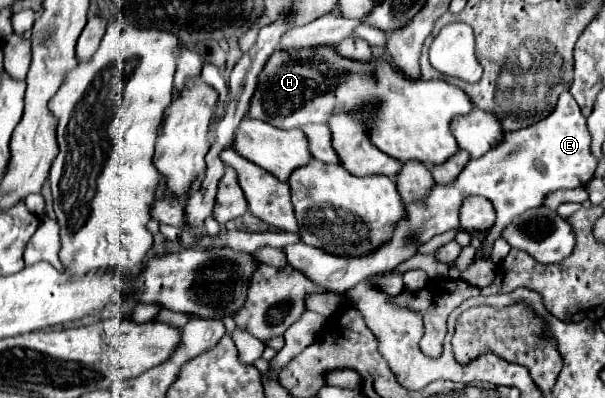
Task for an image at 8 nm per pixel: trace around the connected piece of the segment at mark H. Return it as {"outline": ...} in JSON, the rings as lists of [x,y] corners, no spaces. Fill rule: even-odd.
{"outline":[[[318,48],[304,60],[276,50],[262,70],[248,116],[290,130],[302,128],[304,124],[324,124],[334,112],[350,112],[362,104],[374,104],[378,108],[374,128],[376,146],[382,152],[400,162],[418,160],[434,166],[444,164],[460,152],[460,146],[450,132],[450,122],[456,116],[470,114],[474,108],[466,92],[444,80],[406,80],[390,64],[352,62],[332,48]]]}

